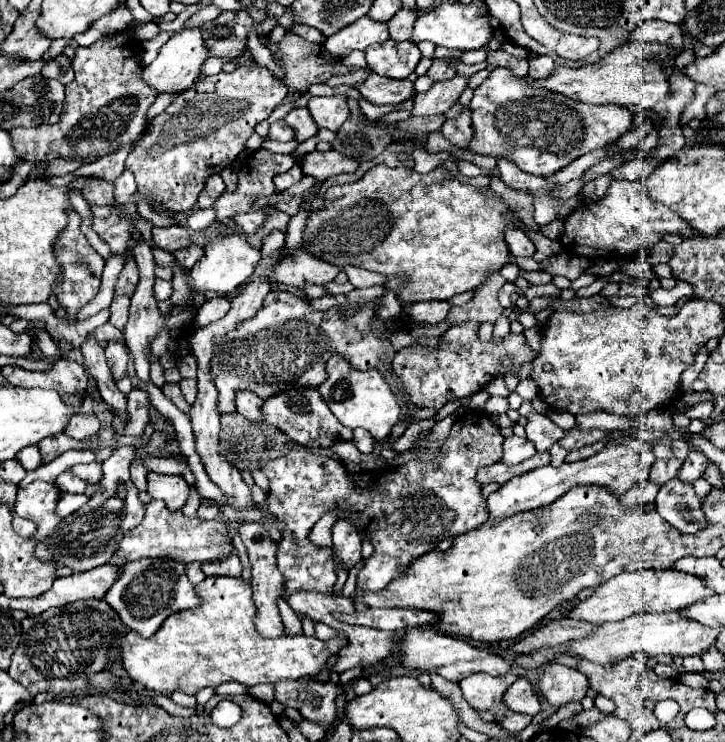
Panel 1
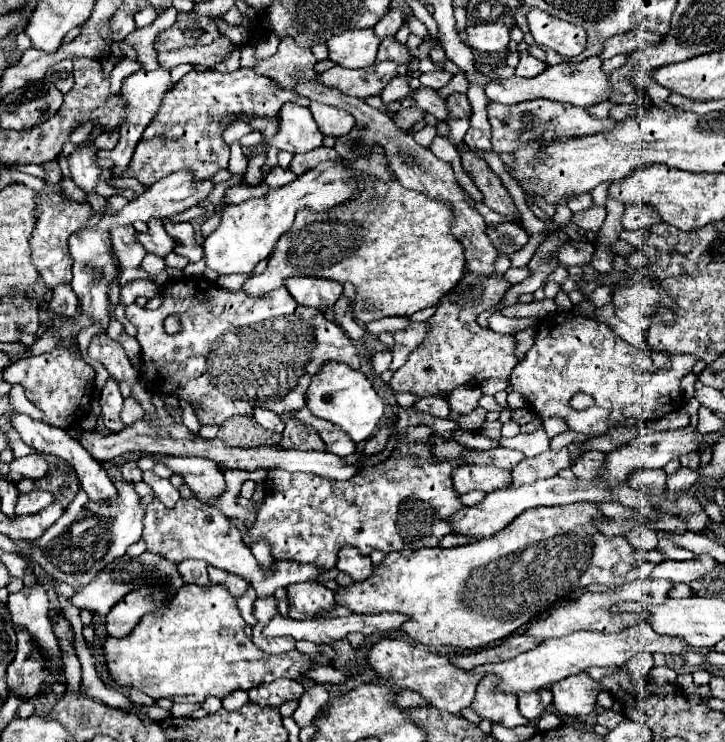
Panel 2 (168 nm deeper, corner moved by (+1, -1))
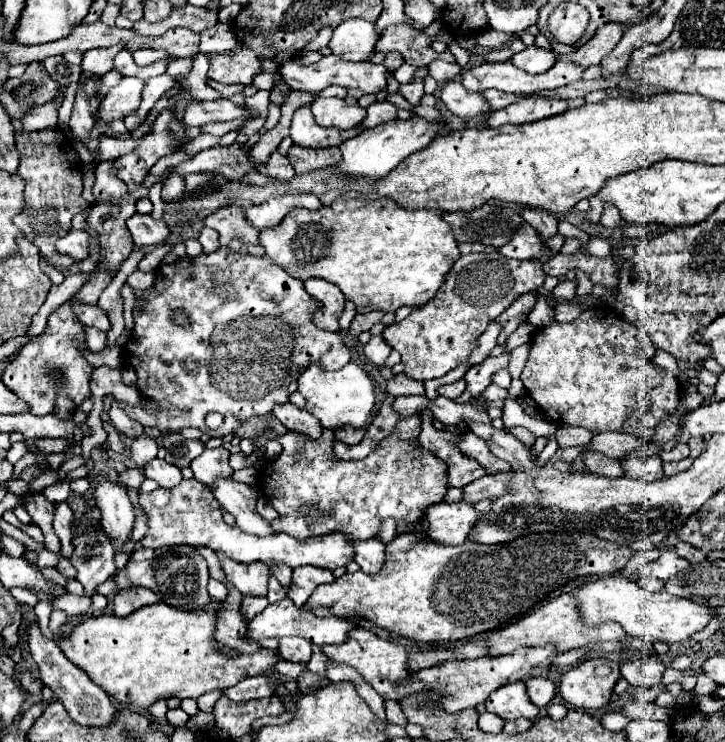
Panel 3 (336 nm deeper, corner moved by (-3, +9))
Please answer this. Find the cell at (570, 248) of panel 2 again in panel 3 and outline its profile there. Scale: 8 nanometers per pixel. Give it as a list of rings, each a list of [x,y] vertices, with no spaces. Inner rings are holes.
[[[522,224],[522,230],[518,230],[518,234],[514,234],[514,238],[506,242],[506,246],[500,246],[498,252],[504,254],[506,258],[518,258],[518,260],[538,258],[544,250],[540,240],[542,240],[540,234],[530,224]]]

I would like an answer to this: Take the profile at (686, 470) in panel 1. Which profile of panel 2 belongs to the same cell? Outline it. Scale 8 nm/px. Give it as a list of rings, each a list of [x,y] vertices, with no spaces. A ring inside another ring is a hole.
[[[678,468],[676,474],[668,476],[668,490],[686,490],[690,488],[690,484],[694,484],[694,480],[698,480],[698,472],[690,470],[690,468]]]

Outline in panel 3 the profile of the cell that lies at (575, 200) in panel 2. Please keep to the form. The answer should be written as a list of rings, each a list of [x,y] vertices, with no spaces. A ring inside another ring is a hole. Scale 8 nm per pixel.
[[[592,196],[592,198],[588,198],[588,200],[590,200],[590,210],[586,212],[586,220],[590,220],[592,224],[598,224],[604,206],[602,206],[602,202],[598,200],[598,196]]]

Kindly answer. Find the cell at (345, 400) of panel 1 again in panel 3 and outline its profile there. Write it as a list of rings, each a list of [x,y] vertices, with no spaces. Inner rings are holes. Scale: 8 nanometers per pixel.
[[[348,362],[344,368],[334,372],[322,372],[320,364],[308,366],[298,378],[298,392],[306,398],[306,410],[310,410],[310,414],[314,414],[320,420],[320,424],[330,430],[336,430],[338,426],[346,424],[354,428],[364,428],[370,420],[376,402],[370,378],[354,362]]]

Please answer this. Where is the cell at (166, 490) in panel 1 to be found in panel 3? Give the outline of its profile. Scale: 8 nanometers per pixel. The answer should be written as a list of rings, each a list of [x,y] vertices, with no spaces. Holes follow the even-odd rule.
[[[154,458],[150,464],[146,464],[144,474],[146,474],[146,478],[156,480],[162,488],[174,488],[182,482],[180,470],[172,464],[168,464],[166,460],[160,460],[160,458]]]

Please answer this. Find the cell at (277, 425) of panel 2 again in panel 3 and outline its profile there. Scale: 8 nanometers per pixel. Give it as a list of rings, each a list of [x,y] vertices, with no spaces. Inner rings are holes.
[[[282,404],[282,406],[276,406],[272,410],[272,414],[288,428],[288,430],[294,430],[294,432],[302,432],[306,434],[310,440],[318,440],[322,436],[322,426],[320,422],[308,414],[304,408],[298,408],[294,404]]]

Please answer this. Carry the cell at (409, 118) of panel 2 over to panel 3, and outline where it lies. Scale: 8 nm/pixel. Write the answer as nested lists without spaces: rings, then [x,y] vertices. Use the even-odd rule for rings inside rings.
[[[382,100],[382,102],[376,102],[376,104],[372,104],[372,106],[368,106],[368,114],[366,114],[366,118],[362,120],[362,124],[360,124],[360,128],[362,130],[370,130],[370,128],[374,128],[374,126],[378,126],[378,124],[382,124],[382,122],[388,122],[388,120],[394,120],[396,118],[396,106],[394,104],[390,104],[388,100]]]

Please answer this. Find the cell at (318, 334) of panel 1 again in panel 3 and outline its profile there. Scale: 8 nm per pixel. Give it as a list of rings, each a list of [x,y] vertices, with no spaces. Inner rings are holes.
[[[222,246],[218,248],[216,252],[212,254],[200,254],[196,258],[182,258],[174,264],[164,264],[160,262],[158,268],[154,270],[154,284],[152,288],[148,290],[142,290],[142,292],[136,292],[136,300],[140,302],[134,310],[134,332],[132,336],[128,338],[128,342],[124,344],[122,348],[122,360],[124,364],[128,362],[134,370],[136,370],[136,388],[140,392],[140,404],[134,408],[126,402],[118,402],[122,404],[124,410],[128,410],[130,418],[138,420],[142,426],[152,426],[152,428],[158,428],[160,432],[180,432],[182,428],[186,426],[194,426],[194,428],[200,428],[202,432],[208,432],[206,428],[206,414],[210,412],[220,412],[224,416],[224,424],[218,428],[218,436],[224,436],[224,434],[232,434],[236,432],[236,424],[240,424],[242,420],[248,420],[248,418],[254,418],[254,416],[266,416],[276,404],[286,404],[288,402],[288,396],[296,390],[296,382],[298,382],[298,376],[302,374],[302,370],[306,370],[310,364],[314,362],[320,362],[322,364],[322,370],[340,370],[344,364],[350,362],[350,350],[344,346],[342,342],[342,336],[338,332],[326,332],[326,330],[318,330],[312,320],[310,320],[310,314],[314,312],[314,298],[310,298],[306,292],[304,292],[304,284],[302,280],[298,278],[292,278],[290,274],[286,274],[270,256],[250,256],[250,254],[240,254],[240,252],[234,252],[232,248],[228,246]],[[176,310],[182,310],[188,318],[190,318],[190,324],[174,324],[172,322],[172,314]],[[146,402],[154,402],[158,406],[158,412],[156,410],[150,410],[146,408],[144,404]]]

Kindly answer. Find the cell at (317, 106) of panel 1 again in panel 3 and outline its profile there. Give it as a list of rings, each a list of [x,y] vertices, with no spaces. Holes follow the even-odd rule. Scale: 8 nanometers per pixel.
[[[318,96],[316,102],[312,104],[312,114],[314,114],[318,126],[350,130],[366,118],[366,108],[362,108],[358,104],[352,106],[340,98]]]

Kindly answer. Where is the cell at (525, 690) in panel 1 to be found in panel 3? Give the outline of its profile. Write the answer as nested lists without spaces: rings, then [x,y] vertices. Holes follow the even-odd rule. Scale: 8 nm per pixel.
[[[534,676],[534,678],[530,678],[530,680],[526,682],[526,686],[528,686],[528,696],[530,696],[530,700],[532,700],[538,708],[546,708],[546,706],[552,702],[552,698],[556,696],[556,688],[554,688],[552,680],[548,680],[548,678],[544,678],[544,676]]]

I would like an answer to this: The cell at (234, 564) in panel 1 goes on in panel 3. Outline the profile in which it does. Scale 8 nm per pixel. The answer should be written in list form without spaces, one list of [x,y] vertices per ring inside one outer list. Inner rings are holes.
[[[220,556],[222,570],[226,578],[244,594],[244,596],[266,596],[266,586],[270,578],[270,568],[264,562],[240,564],[226,556]]]

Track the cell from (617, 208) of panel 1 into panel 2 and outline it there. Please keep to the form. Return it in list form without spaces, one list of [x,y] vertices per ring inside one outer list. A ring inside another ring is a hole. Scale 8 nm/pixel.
[[[630,204],[624,210],[622,216],[622,228],[624,230],[642,230],[642,228],[652,228],[654,224],[660,224],[662,218],[654,208],[646,204]]]

